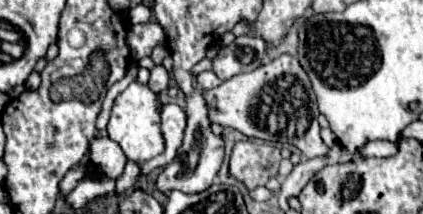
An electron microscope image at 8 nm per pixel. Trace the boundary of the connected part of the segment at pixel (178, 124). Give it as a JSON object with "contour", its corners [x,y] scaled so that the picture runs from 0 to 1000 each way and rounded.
{"contour":[[[392,486],[383,505],[383,626],[392,654],[392,692],[383,720],[374,720],[369,738],[350,748],[336,766],[336,813],[359,804],[374,776],[392,776],[411,748],[421,692],[430,682],[430,636],[435,636],[435,598],[440,598],[440,533],[426,495],[416,486]]]}

